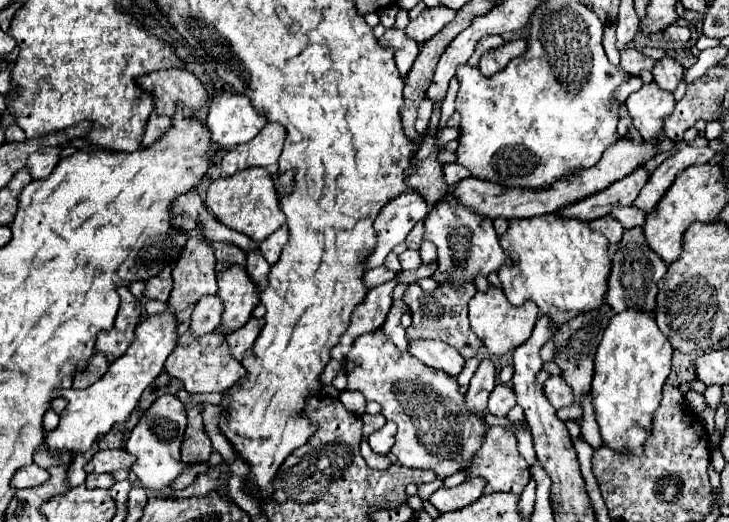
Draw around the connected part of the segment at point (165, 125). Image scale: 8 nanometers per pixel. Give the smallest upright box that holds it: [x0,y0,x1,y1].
[142,112,172,146]

